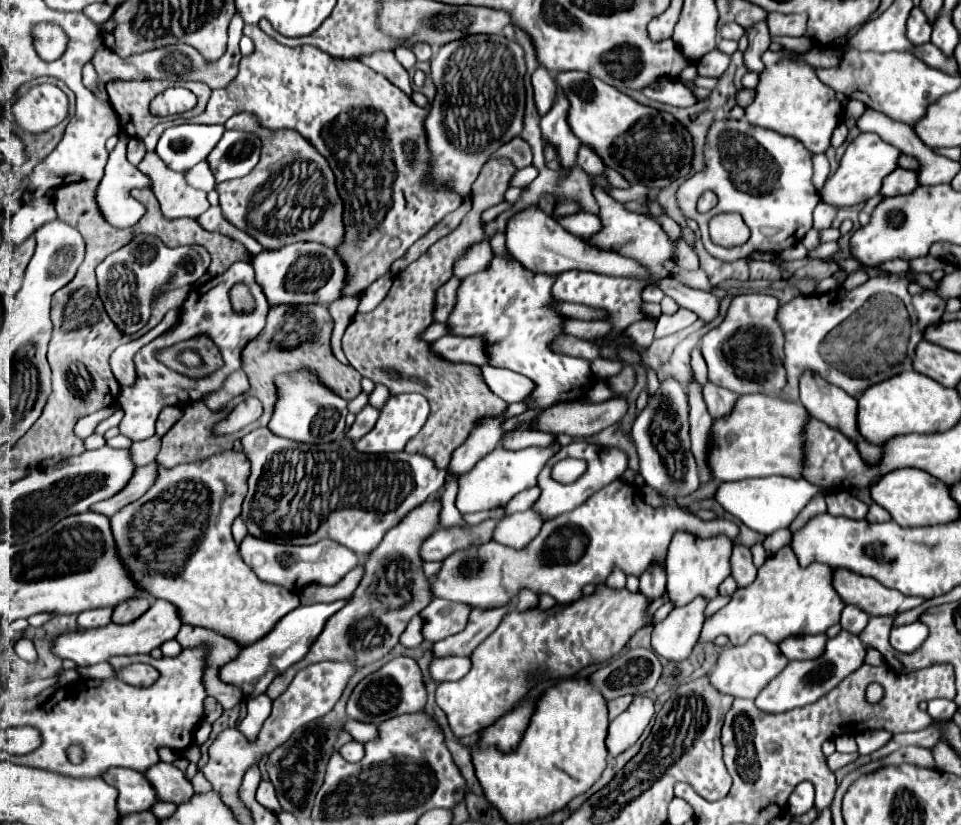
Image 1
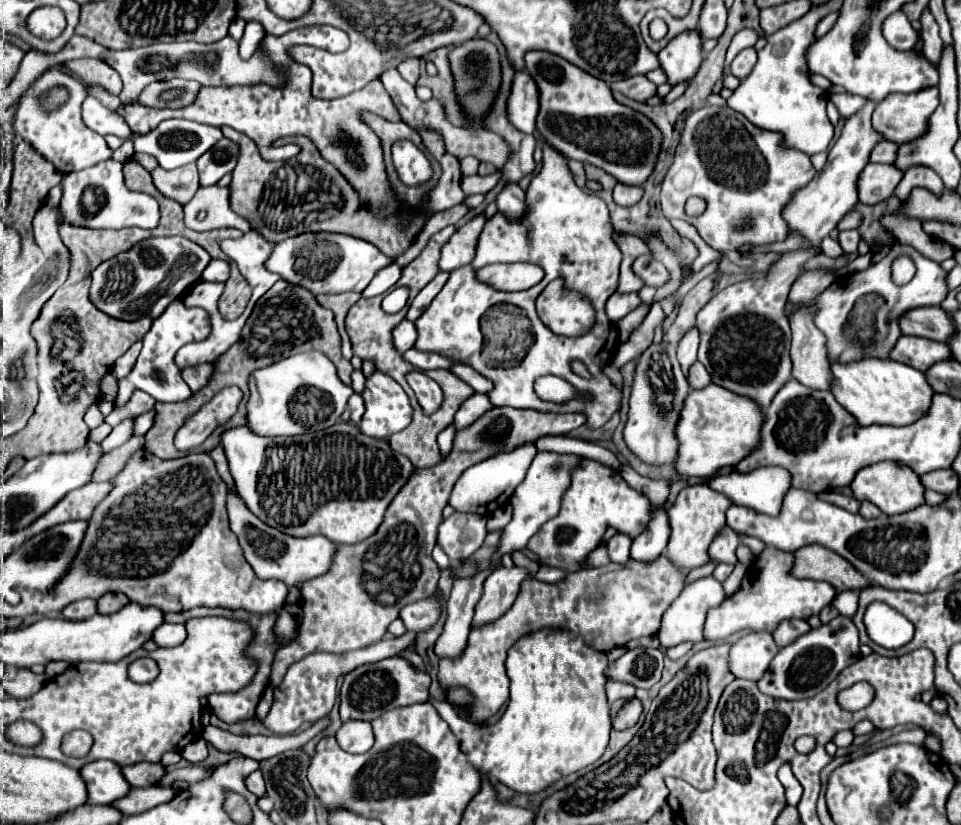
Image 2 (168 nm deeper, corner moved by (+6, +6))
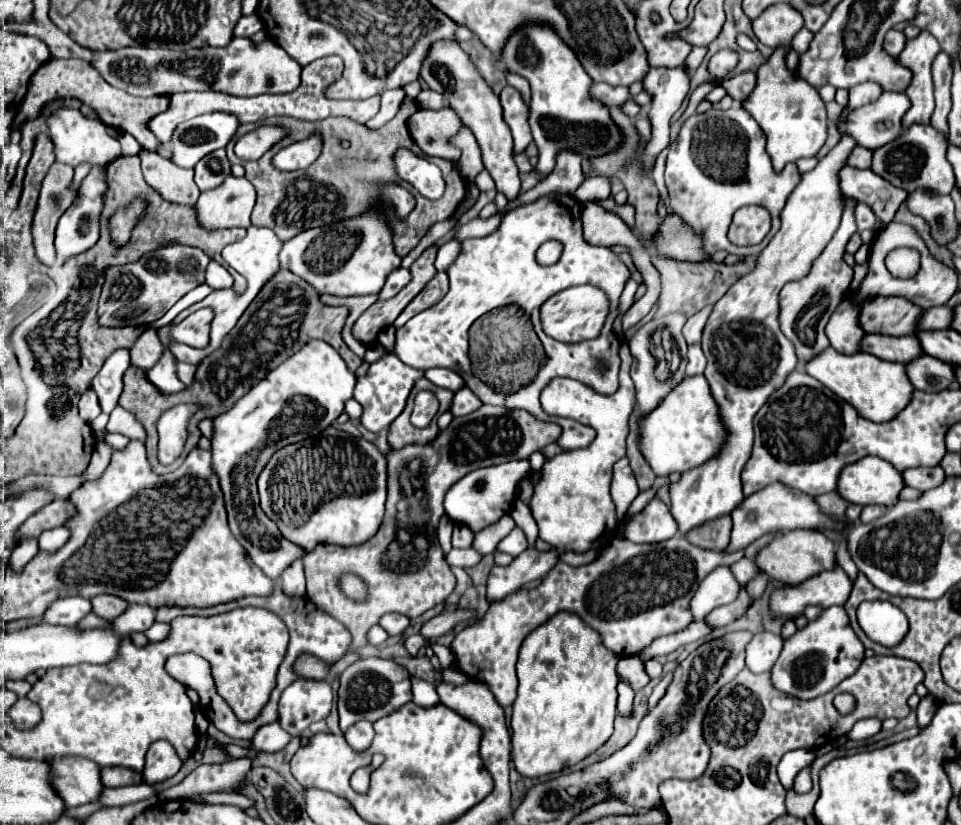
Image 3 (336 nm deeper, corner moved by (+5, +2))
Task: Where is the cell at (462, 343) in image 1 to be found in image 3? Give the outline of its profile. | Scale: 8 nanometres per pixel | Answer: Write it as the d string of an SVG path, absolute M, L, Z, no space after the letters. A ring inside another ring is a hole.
M392 352L384 354L378 362L370 364L368 372L356 380L356 388L354 388L354 400L358 400L364 408L364 414L360 416L362 426L370 432L386 430L394 422L394 418L404 410L408 394L414 382L422 378L422 374L424 372L420 370L412 370L410 366L404 366Z

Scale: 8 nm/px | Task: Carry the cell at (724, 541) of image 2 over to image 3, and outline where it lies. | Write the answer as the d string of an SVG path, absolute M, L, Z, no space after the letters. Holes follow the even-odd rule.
M724 514L720 518L704 522L698 528L692 528L686 534L686 540L700 548L724 550L730 544L730 530L732 530L732 518L730 514Z

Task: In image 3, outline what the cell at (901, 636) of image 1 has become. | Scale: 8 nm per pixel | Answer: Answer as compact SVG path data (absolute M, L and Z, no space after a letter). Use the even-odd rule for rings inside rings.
M862 602L858 622L866 636L882 646L896 646L908 632L908 620L900 608L890 602Z

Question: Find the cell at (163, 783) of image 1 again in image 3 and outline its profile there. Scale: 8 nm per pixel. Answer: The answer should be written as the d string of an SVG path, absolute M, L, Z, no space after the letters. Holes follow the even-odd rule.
M106 766L100 770L100 780L106 788L118 788L118 786L130 786L140 784L142 778L134 770L124 770L120 766Z

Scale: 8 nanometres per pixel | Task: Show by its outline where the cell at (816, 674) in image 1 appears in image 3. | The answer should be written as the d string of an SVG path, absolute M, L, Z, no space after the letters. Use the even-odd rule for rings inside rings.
M830 606L830 608L822 610L822 614L816 620L808 622L804 628L796 630L794 636L784 640L784 650L782 650L778 662L772 668L772 684L778 690L782 690L784 694L790 694L794 698L810 700L810 698L816 698L816 696L822 696L822 694L830 692L844 678L852 676L858 670L858 666L862 664L862 660L864 660L864 644L854 634L846 610L842 606Z

